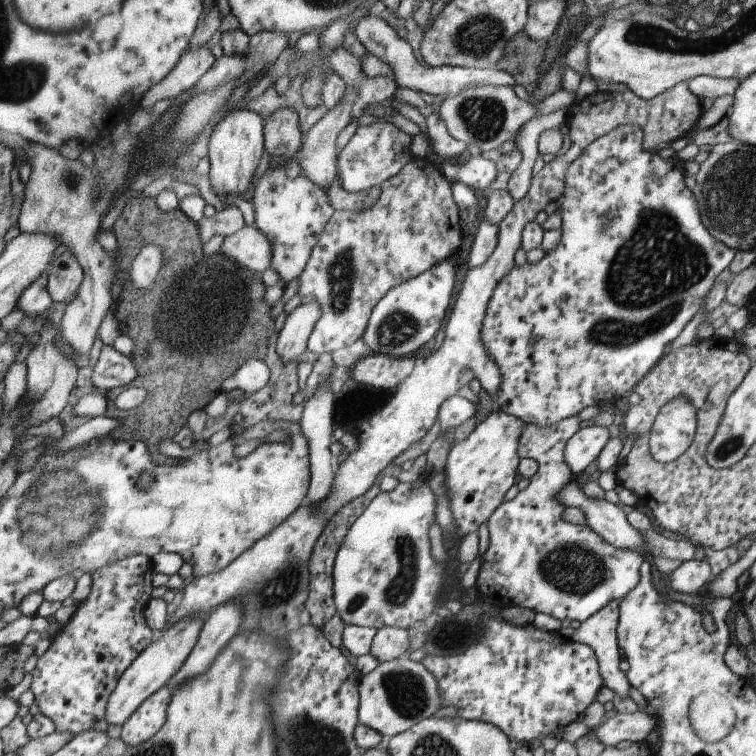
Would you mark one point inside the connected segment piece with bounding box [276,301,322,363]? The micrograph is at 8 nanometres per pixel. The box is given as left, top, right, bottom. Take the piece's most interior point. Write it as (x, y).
(293, 335)

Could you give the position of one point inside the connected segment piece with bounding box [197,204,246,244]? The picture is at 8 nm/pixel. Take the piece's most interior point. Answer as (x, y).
(228, 221)

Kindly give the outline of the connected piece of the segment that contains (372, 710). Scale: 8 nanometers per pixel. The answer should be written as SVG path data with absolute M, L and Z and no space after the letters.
M398 658L380 663L370 674L360 677L359 722L377 730L386 739L431 717L442 706L438 683L421 662Z

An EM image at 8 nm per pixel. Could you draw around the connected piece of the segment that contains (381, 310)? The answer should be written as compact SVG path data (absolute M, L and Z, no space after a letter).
M446 259L412 279L402 280L400 284L388 291L372 309L363 334L362 340L370 347L372 354L400 358L406 357L424 346L442 326L442 320L444 320L446 310L448 310L450 300L452 300L454 284L456 284L456 266L450 259Z

